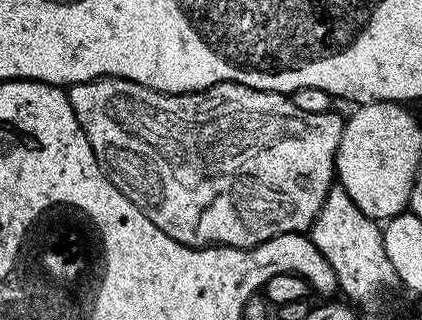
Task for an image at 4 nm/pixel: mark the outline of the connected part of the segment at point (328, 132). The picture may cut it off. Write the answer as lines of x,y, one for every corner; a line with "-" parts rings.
102,76
100,80
90,80
80,84
70,85
67,92
69,102
77,114
77,122
85,130
89,138
89,146
93,146
93,154
97,162
103,167
103,172
157,226
157,230
165,230
169,238
181,242
190,248
205,248
208,246
222,246
225,248
256,248
261,242
269,242
269,238
277,238
286,232
306,233
311,228
322,204
336,183
335,159
338,154
338,144
341,142
344,117
339,117
335,110
325,113
310,113
299,110
291,98
281,92
262,92
244,84
234,84
225,81
214,84
212,88
202,88
200,92
158,92
152,88
141,86
132,80
117,78
116,76

